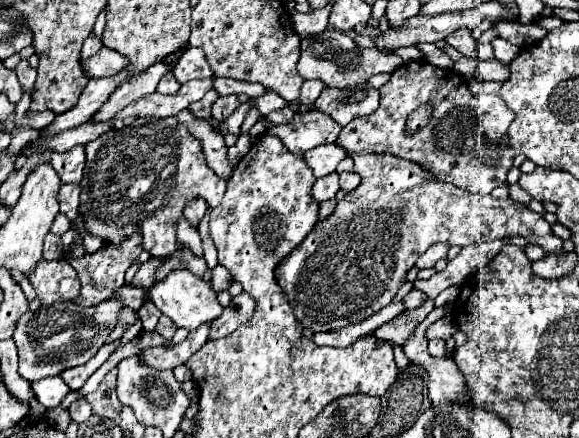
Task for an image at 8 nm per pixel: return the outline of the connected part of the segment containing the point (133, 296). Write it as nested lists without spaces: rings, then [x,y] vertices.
[[[123,286],[119,292],[119,298],[125,302],[125,306],[129,306],[131,310],[139,310],[149,298],[149,294],[147,294],[147,290],[143,290],[143,288],[131,288],[131,286]]]

